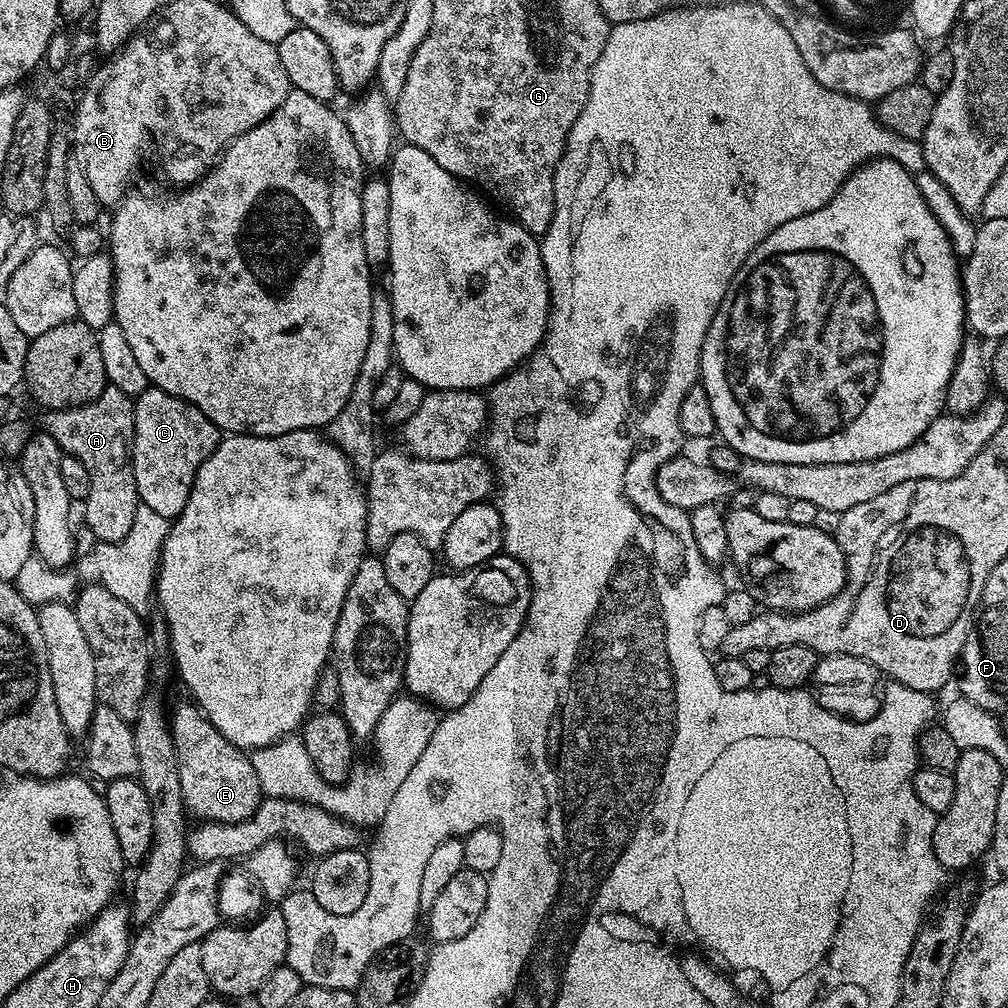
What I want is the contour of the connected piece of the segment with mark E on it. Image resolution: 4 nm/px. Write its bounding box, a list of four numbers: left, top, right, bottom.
[170,703,262,824]

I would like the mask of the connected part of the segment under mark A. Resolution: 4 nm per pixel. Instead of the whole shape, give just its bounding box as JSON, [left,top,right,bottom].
[43,386,140,543]

